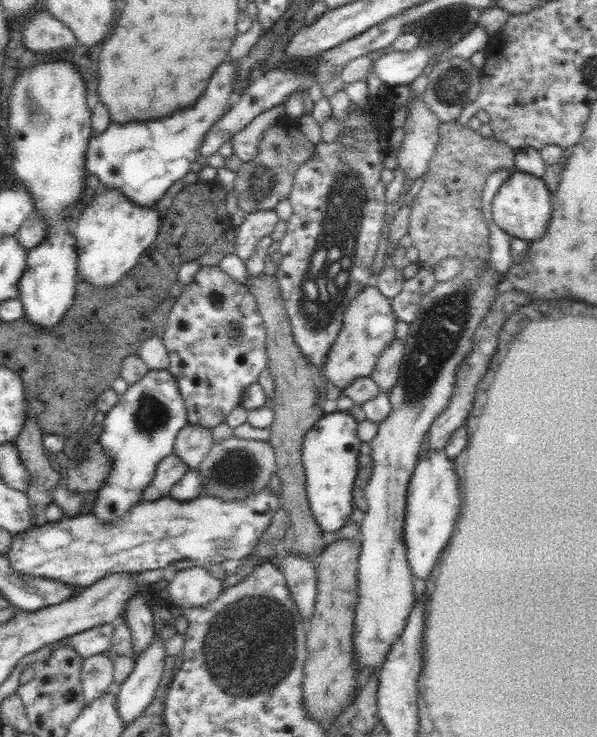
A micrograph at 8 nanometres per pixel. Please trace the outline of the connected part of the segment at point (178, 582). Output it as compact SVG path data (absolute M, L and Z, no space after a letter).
M206 567L185 568L176 572L174 579L167 584L167 588L173 605L184 606L184 608L210 604L223 591L222 580L212 575Z

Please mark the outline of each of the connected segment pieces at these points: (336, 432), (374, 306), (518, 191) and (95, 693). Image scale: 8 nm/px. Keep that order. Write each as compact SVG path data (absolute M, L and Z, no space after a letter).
M349 411L325 413L303 440L302 464L307 500L323 532L338 532L351 521L354 483L361 449L361 440L357 435L358 423Z
M372 282L350 302L344 311L342 328L332 343L322 368L325 378L333 382L334 386L341 391L344 392L356 378L370 377L382 351L394 340L396 336L394 328L399 319L392 310L391 301L379 292L375 283Z
M512 170L491 203L494 222L511 237L528 242L539 240L546 235L552 217L552 193L543 178L528 172Z
M106 653L85 658L81 668L81 682L85 706L96 701L113 686L114 661Z

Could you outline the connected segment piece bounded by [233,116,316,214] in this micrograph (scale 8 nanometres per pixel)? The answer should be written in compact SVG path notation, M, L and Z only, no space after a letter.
M285 116L278 124L264 131L256 156L243 162L236 173L233 192L236 193L239 207L248 214L257 210L272 210L277 204L288 199L293 187L297 168L314 154L315 145L302 132L293 118Z

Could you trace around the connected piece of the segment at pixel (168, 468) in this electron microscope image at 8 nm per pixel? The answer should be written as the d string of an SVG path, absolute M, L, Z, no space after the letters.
M172 453L164 457L156 468L154 480L142 491L141 501L154 501L164 495L170 495L172 487L188 470L188 466L182 462L178 454Z

